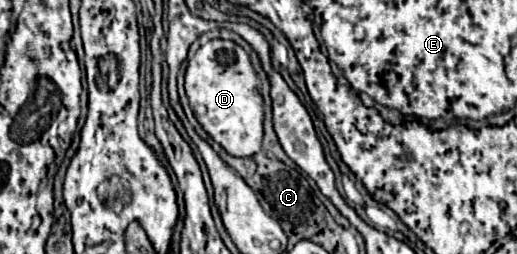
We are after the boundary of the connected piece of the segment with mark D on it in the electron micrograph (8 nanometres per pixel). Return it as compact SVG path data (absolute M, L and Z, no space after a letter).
M212 39L206 45L202 45L186 67L186 95L190 99L190 107L198 123L218 145L226 149L228 155L252 157L262 149L262 95L256 89L256 73L252 69L252 63L240 45L222 39Z

